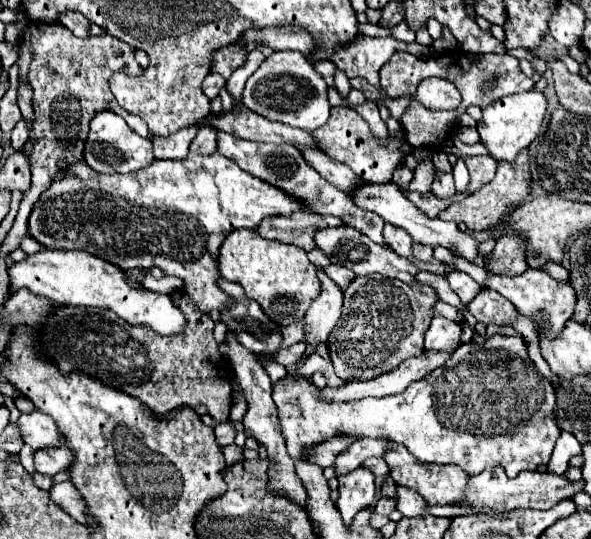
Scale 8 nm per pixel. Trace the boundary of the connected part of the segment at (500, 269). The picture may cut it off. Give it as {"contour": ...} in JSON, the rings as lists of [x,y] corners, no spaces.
{"contour":[[[502,236],[486,258],[484,268],[498,276],[520,276],[528,268],[524,262],[524,242],[520,242],[520,238]]]}

